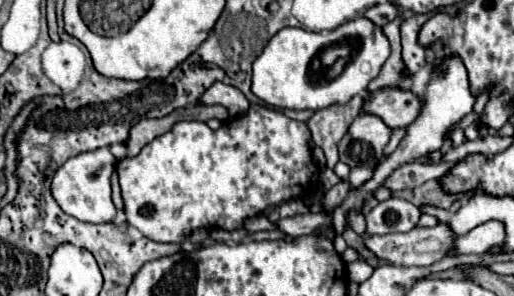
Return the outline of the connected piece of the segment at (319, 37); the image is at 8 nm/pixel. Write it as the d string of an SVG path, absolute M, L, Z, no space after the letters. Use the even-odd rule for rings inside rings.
M355 18L345 22L343 26L331 32L307 32L303 28L283 28L273 36L273 40L265 46L261 56L253 62L253 78L251 92L273 108L291 108L291 110L321 110L329 104L345 104L349 96L355 96L363 90L363 86L373 80L385 60L389 58L389 42L381 28L377 28L371 20ZM351 40L353 50L343 68L343 72L335 78L319 76L313 70L313 58L323 52L323 48Z

